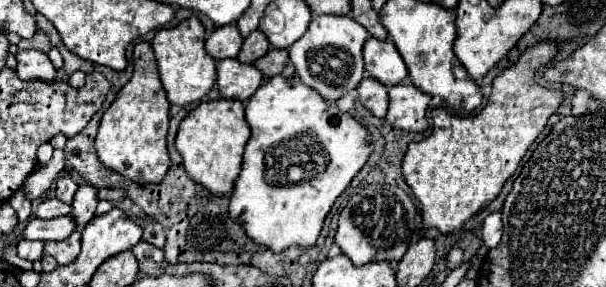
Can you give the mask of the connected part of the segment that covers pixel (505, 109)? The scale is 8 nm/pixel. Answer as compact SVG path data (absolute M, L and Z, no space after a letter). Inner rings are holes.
M551 40L539 42L539 44L531 46L529 50L525 50L515 66L503 70L493 80L491 98L489 98L487 106L475 116L461 118L461 116L449 114L445 108L433 109L431 136L427 136L421 142L411 142L409 150L405 154L405 160L403 160L403 176L405 176L405 182L409 184L409 188L413 190L415 198L423 206L423 224L425 226L437 228L443 234L451 234L451 232L459 230L483 206L491 204L499 196L507 178L513 176L513 172L519 168L521 158L525 156L529 146L535 142L535 138L541 134L549 116L557 112L557 108L561 106L561 102L565 98L565 94L561 90L547 90L547 88L539 86L533 78L535 70L549 64L557 56L557 52L559 52L559 46L557 46L557 42L551 42Z

